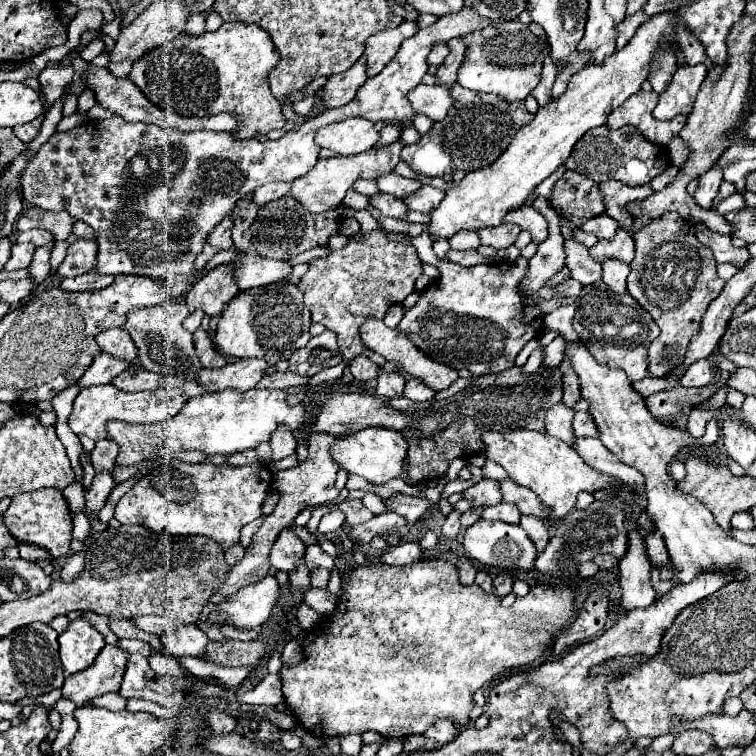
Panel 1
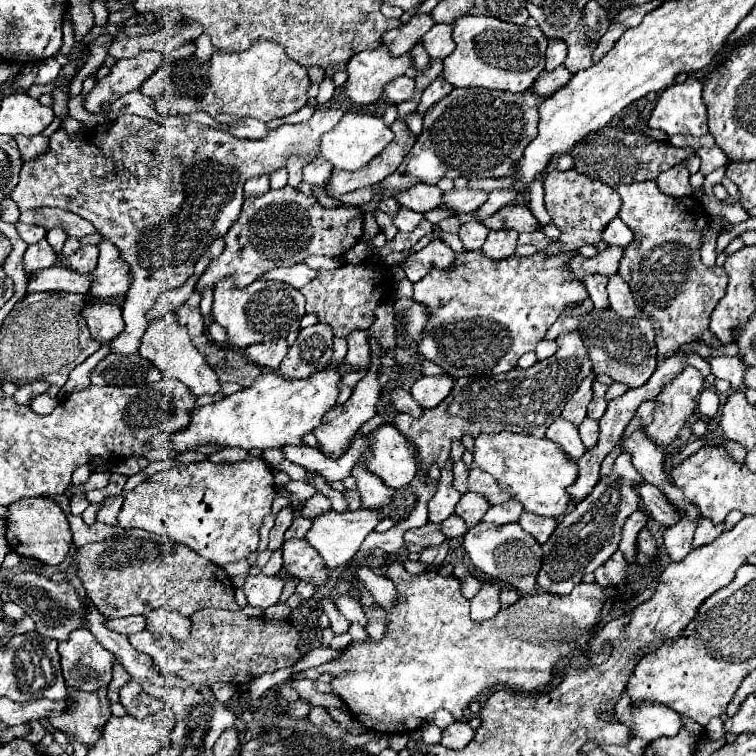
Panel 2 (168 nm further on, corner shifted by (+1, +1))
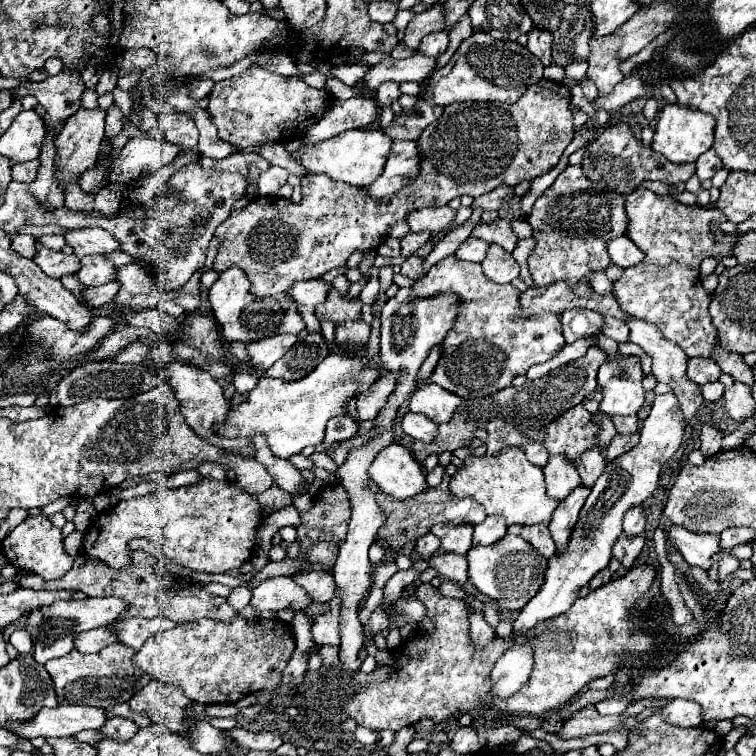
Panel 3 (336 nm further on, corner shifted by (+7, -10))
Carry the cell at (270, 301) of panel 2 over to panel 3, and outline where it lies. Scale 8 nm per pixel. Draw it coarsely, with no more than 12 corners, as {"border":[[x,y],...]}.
{"border":[[240,268],[208,290],[226,342],[274,336],[278,300],[250,294]]}

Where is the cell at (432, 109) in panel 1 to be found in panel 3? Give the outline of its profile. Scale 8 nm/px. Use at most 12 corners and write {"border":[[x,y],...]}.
{"border":[[396,82],[376,90],[378,106],[396,102],[402,92]]}

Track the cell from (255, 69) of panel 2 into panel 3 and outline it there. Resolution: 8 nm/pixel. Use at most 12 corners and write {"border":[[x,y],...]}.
{"border":[[260,64],[216,82],[220,138],[250,148],[290,142],[330,94]]}

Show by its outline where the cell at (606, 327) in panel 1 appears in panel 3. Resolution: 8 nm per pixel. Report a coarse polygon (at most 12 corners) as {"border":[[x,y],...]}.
{"border":[[618,354],[598,368],[610,416],[636,414],[644,404],[638,356]]}

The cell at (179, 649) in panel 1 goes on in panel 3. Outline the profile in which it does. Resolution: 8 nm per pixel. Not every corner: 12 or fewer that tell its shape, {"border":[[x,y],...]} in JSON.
{"border":[[126,618],[112,624],[118,640],[138,650],[146,638],[174,628],[168,618]]}

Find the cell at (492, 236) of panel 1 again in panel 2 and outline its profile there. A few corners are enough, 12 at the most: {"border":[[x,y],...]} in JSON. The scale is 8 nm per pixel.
{"border":[[490,231],[482,253],[508,259],[518,245],[518,233]]}

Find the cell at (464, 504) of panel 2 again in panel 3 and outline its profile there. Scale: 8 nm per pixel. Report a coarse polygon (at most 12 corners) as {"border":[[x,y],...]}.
{"border":[[436,524],[430,532],[444,552],[466,554],[472,546],[470,524]]}

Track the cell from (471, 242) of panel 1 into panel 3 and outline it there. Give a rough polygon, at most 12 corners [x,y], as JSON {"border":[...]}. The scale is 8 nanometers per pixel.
{"border":[[470,236],[458,246],[456,256],[482,262],[488,242]]}

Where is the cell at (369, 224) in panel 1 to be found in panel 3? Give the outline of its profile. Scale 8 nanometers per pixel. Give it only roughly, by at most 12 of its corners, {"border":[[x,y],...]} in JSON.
{"border":[[448,256],[412,286],[458,296],[428,380],[460,398],[504,390],[564,346],[560,314]]}

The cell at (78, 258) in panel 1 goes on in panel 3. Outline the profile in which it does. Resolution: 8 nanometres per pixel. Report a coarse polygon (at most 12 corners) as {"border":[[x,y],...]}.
{"border":[[104,256],[80,258],[76,276],[84,286],[114,280],[114,264]]}

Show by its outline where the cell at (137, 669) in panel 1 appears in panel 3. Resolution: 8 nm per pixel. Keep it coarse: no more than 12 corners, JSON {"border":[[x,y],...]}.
{"border":[[130,718],[106,720],[102,732],[116,740],[130,740],[138,726]]}

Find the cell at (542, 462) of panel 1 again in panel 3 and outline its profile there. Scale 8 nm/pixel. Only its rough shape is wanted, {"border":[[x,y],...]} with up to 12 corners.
{"border":[[522,448],[470,456],[450,490],[506,524],[550,522],[542,468]]}

